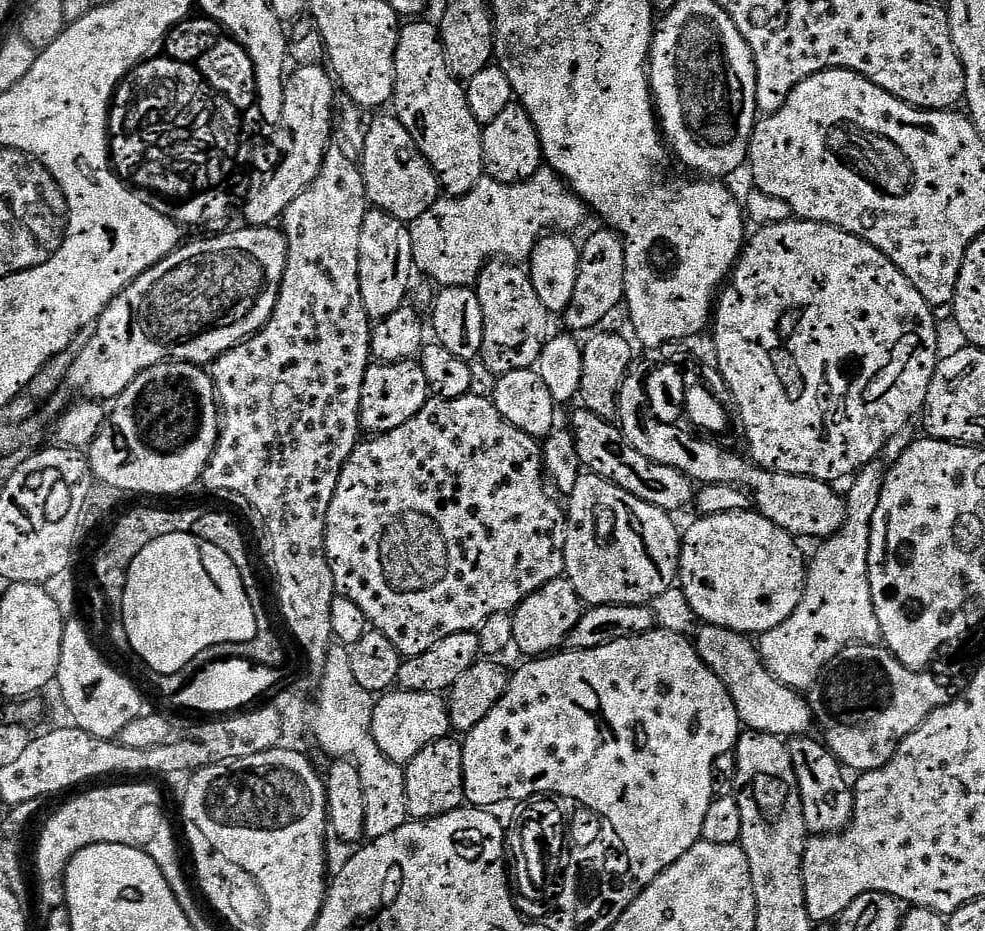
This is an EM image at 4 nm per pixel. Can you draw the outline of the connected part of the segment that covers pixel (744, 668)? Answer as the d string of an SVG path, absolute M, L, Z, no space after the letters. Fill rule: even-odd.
M701 628L704 629L694 636L696 653L728 685L741 725L754 732L765 732L781 738L802 735L807 730L808 723L811 725L814 720L808 701L797 689L788 688L767 672L757 645L753 641L751 644L748 641L751 639L735 628Z

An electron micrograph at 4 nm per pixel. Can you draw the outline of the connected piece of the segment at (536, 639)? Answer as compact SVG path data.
M561 578L526 597L516 611L511 613L515 651L520 651L524 658L539 658L563 649L574 626L578 626L580 617L586 611L586 604L580 601L580 596L581 593L568 579Z

